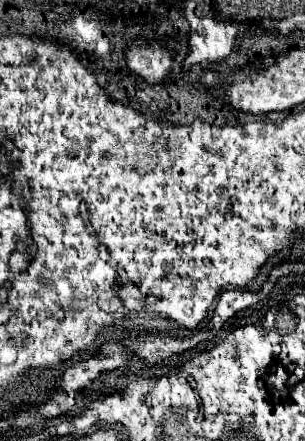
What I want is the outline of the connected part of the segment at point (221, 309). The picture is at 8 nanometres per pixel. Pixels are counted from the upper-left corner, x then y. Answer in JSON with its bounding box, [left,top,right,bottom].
[211,290,261,330]

